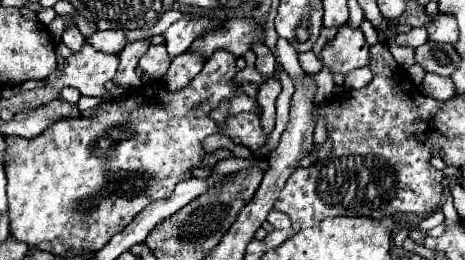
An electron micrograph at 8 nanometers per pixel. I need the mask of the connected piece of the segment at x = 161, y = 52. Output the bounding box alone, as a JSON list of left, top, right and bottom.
[138,45,170,79]

